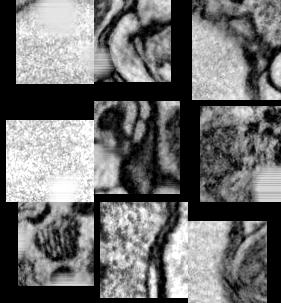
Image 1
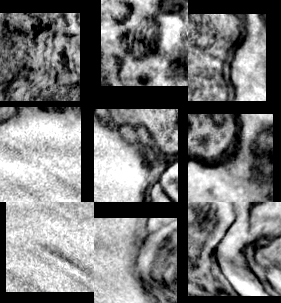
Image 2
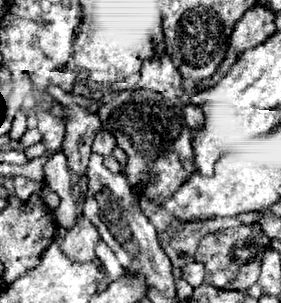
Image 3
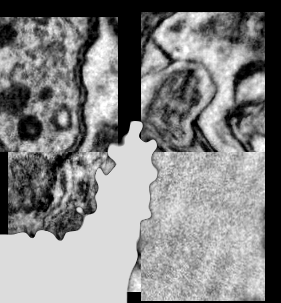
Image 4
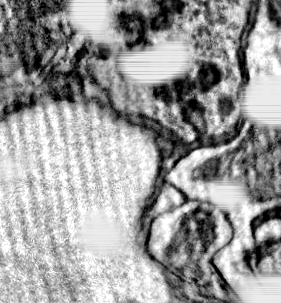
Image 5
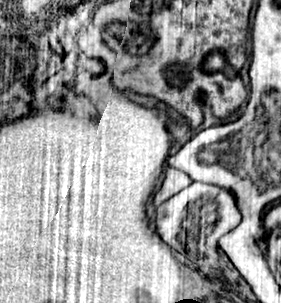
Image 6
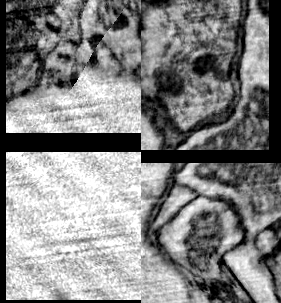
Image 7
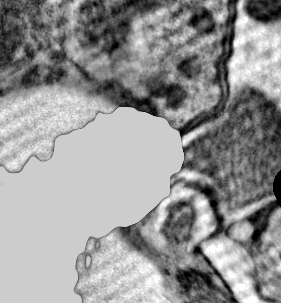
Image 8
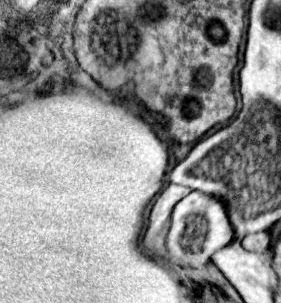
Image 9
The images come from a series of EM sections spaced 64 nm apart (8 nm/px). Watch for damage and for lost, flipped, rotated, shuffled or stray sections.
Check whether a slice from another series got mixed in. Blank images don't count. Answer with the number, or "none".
3

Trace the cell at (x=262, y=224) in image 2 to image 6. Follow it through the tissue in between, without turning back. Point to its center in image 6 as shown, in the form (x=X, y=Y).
(x=280, y=216)

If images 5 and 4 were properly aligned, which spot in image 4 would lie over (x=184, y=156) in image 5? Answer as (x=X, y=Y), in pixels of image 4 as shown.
(x=167, y=16)

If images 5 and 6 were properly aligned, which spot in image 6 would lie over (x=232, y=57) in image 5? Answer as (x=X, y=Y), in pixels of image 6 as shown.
(x=239, y=41)

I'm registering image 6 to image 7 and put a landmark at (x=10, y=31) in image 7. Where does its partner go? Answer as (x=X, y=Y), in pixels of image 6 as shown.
(x=6, y=55)

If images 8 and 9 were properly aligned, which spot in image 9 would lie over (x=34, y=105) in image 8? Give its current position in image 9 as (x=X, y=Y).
(x=48, y=116)

